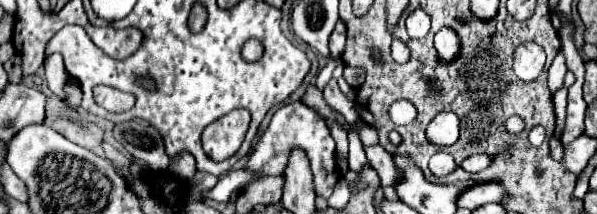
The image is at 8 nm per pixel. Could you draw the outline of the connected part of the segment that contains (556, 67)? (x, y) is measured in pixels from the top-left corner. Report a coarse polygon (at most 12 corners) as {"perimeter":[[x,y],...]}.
{"perimeter":[[559,52],[549,66],[549,90],[563,88],[567,72],[565,56]]}

